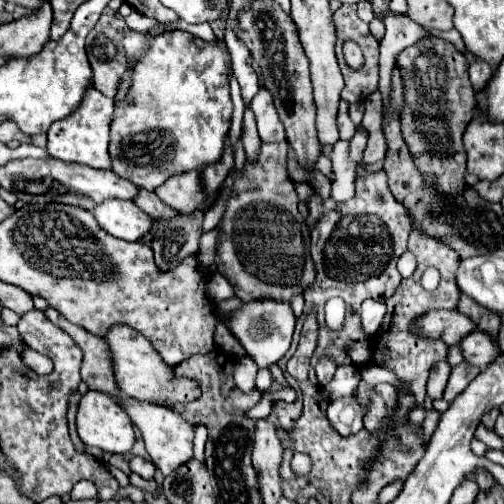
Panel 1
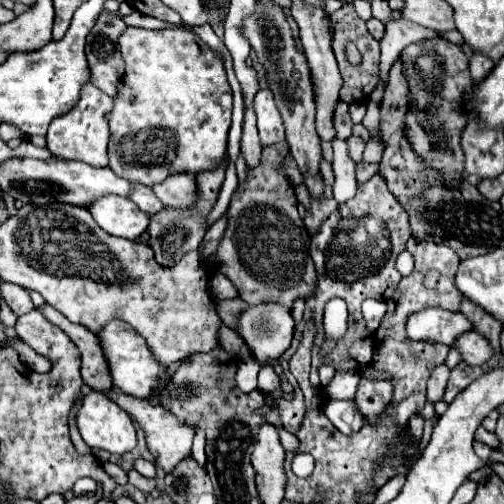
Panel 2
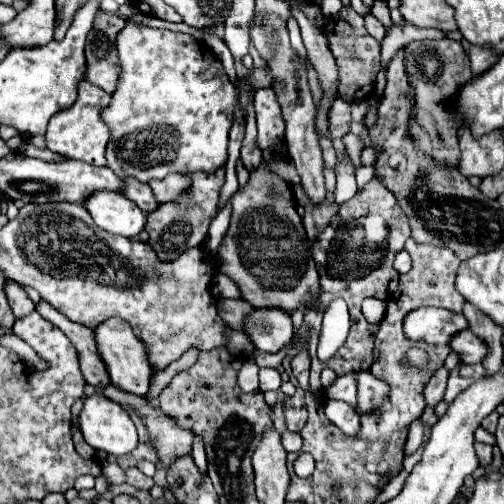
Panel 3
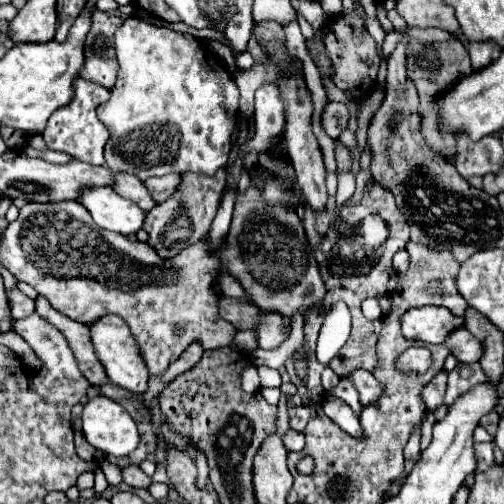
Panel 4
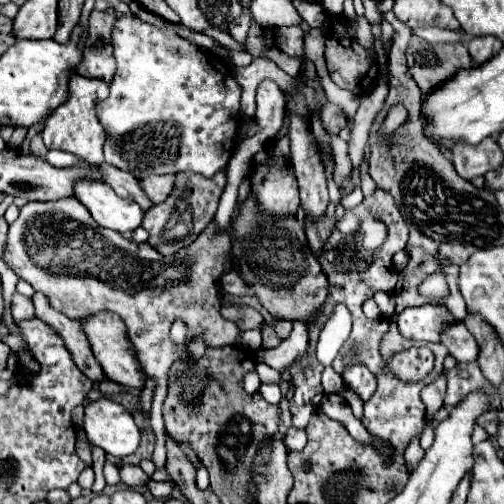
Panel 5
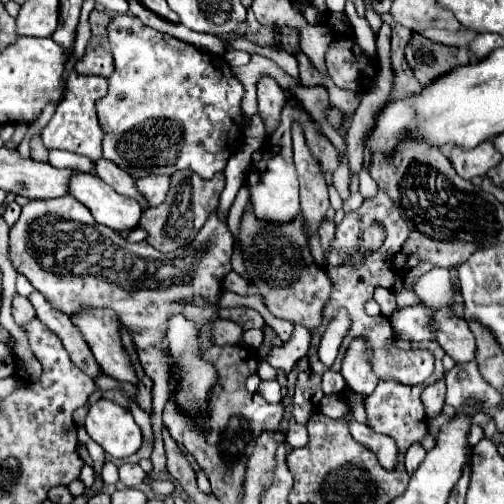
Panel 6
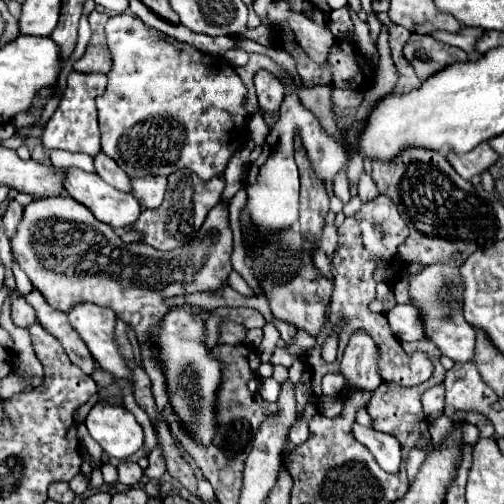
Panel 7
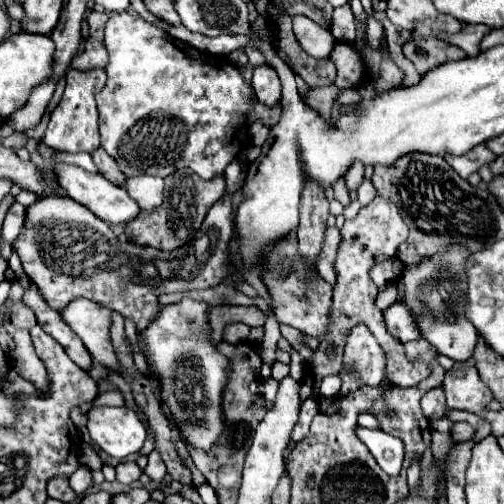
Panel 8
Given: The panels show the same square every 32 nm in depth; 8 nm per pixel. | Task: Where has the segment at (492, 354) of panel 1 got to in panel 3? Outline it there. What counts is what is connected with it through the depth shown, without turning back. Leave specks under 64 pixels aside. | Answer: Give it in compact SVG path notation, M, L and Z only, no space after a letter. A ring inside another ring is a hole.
M462 330L458 334L452 336L452 340L448 342L448 346L452 348L452 352L456 352L460 356L460 360L464 364L476 364L484 358L484 342L480 338L476 338L470 330Z

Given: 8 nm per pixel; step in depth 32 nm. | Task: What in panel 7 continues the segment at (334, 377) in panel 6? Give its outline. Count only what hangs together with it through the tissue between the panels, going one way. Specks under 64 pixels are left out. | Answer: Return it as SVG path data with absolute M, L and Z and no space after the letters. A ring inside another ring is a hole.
M326 374L324 380L322 380L322 394L324 396L336 396L336 394L340 394L342 386L344 386L344 376Z

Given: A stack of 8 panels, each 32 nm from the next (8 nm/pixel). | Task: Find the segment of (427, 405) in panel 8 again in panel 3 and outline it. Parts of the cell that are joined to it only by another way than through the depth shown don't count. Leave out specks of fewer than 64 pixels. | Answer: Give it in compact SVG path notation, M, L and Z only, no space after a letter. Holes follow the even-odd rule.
M442 366L434 376L432 380L426 384L424 388L424 400L430 408L436 408L438 402L442 402L444 398L444 390L446 390L446 380L448 380L448 370Z

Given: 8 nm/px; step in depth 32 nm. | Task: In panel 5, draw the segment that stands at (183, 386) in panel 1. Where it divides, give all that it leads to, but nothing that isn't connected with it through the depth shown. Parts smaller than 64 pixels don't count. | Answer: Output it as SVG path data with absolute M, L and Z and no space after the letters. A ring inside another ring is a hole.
M102 310L102 312L90 314L90 316L86 316L86 318L78 320L78 322L82 324L82 330L84 330L84 334L86 334L86 338L88 338L90 346L92 346L92 352L94 352L96 360L100 362L104 374L106 374L110 380L118 382L118 384L124 384L124 386L130 386L130 388L140 390L140 388L144 386L146 374L144 374L142 366L138 364L138 360L136 360L136 356L134 356L134 350L132 350L132 348L128 346L128 342L126 342L126 334L128 334L128 332L126 332L126 326L124 326L124 322L120 320L120 316L116 316L114 312Z

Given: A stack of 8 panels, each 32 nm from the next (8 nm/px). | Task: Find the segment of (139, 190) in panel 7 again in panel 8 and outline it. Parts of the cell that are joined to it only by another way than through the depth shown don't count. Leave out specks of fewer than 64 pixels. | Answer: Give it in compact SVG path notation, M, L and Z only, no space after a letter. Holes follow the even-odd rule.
M138 176L126 180L126 192L136 200L142 212L152 212L162 204L164 180L154 176Z

